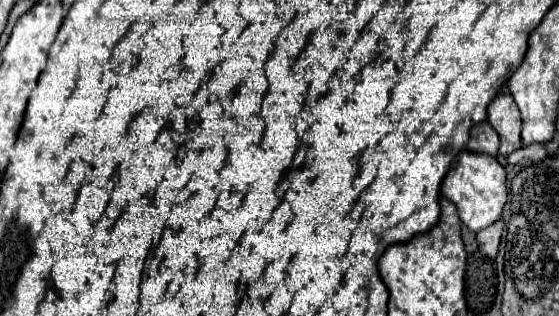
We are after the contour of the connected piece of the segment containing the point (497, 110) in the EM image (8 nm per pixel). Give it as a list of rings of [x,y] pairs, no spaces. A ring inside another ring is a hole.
[[[499,94],[487,108],[487,122],[501,138],[499,154],[507,156],[521,148],[521,116],[511,94]]]

